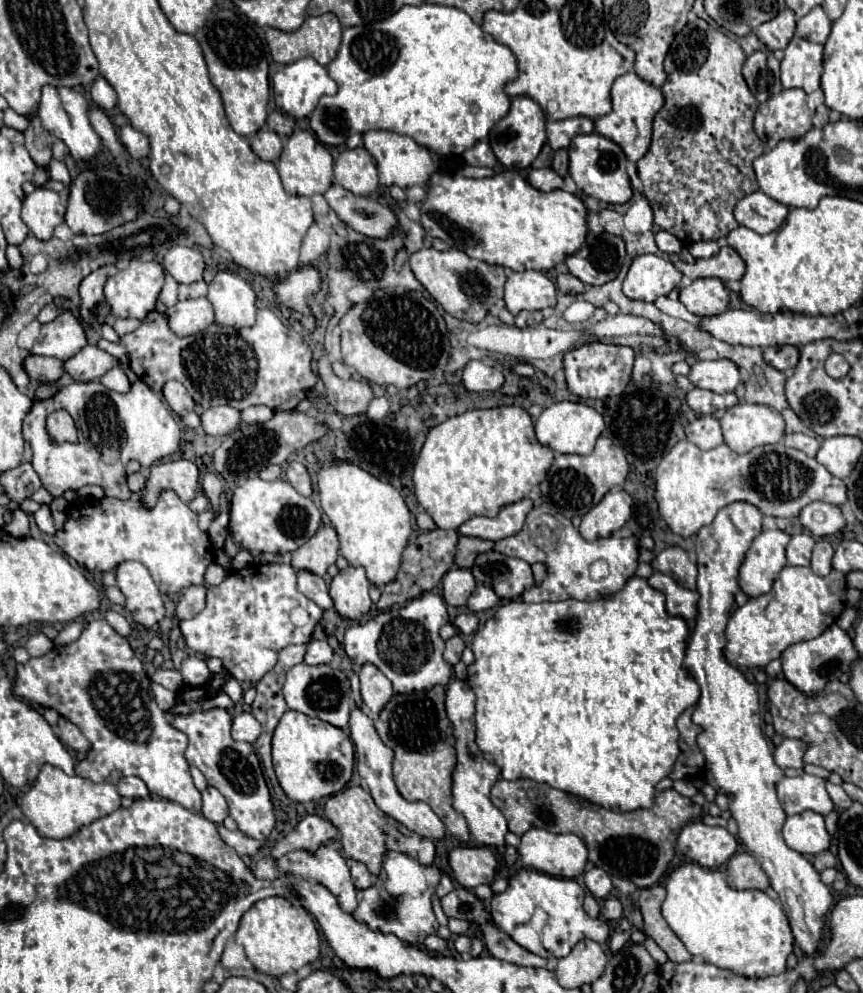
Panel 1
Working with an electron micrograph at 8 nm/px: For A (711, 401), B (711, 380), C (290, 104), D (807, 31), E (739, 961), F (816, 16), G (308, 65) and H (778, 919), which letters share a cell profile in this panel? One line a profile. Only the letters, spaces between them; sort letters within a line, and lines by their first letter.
A
B
C G
D F
E H

